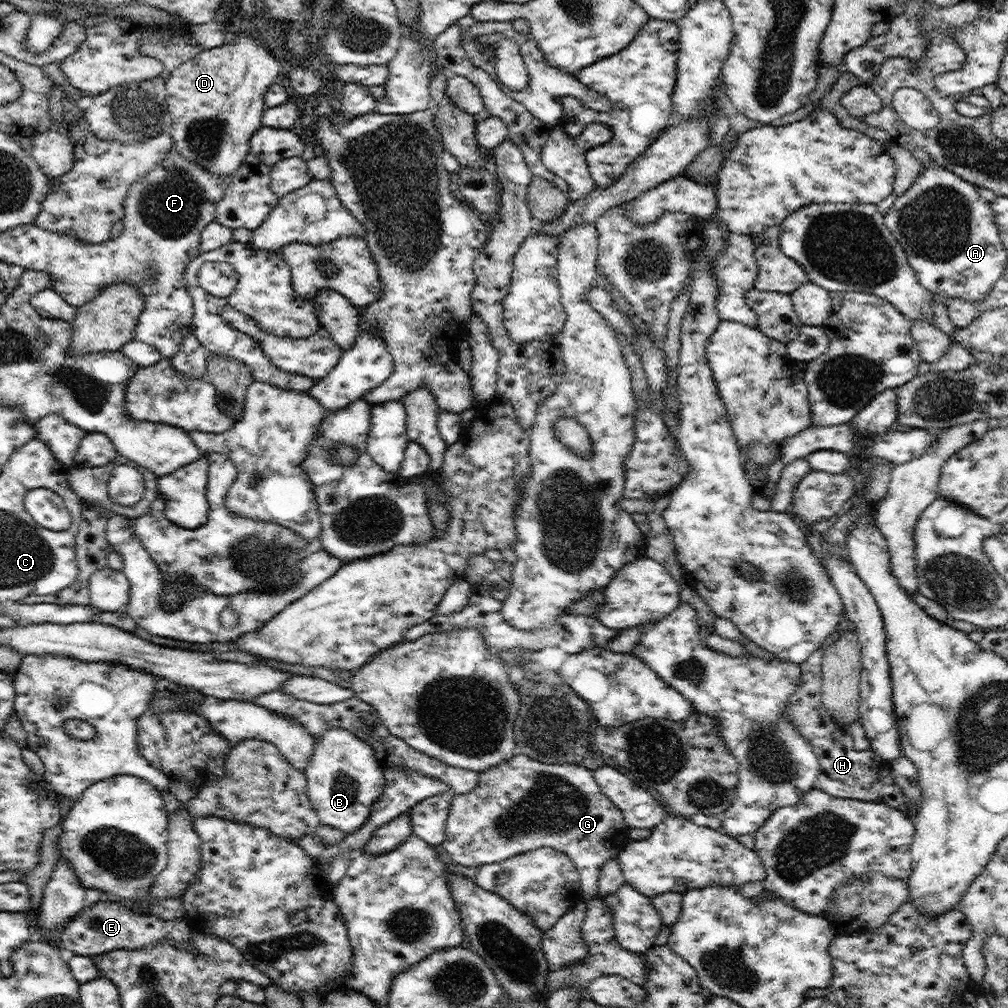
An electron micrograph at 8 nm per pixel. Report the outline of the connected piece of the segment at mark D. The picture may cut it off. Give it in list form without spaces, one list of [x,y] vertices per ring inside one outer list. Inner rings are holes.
[[[237,35],[234,42],[224,42],[216,48],[202,48],[190,60],[167,71],[166,106],[171,114],[172,126],[169,129],[173,140],[173,148],[186,160],[195,162],[215,176],[232,176],[242,166],[249,153],[249,142],[252,135],[263,124],[261,121],[265,109],[264,95],[269,86],[281,76],[280,63],[270,48],[258,37]]]

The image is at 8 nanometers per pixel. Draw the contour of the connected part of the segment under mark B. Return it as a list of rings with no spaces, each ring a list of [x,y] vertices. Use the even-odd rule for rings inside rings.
[[[325,730],[322,736],[315,739],[315,751],[304,772],[308,780],[308,799],[312,801],[319,824],[333,826],[349,835],[368,822],[372,807],[379,801],[385,788],[383,772],[371,744],[350,730]]]

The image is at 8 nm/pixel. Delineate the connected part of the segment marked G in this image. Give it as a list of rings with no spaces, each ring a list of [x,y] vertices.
[[[520,751],[498,766],[479,772],[478,784],[471,792],[453,795],[445,829],[442,847],[456,863],[477,869],[540,847],[551,847],[565,853],[579,872],[582,900],[586,902],[599,894],[598,883],[605,862],[617,858],[630,840],[624,816],[608,796],[602,794],[592,770],[570,763],[544,764]]]

